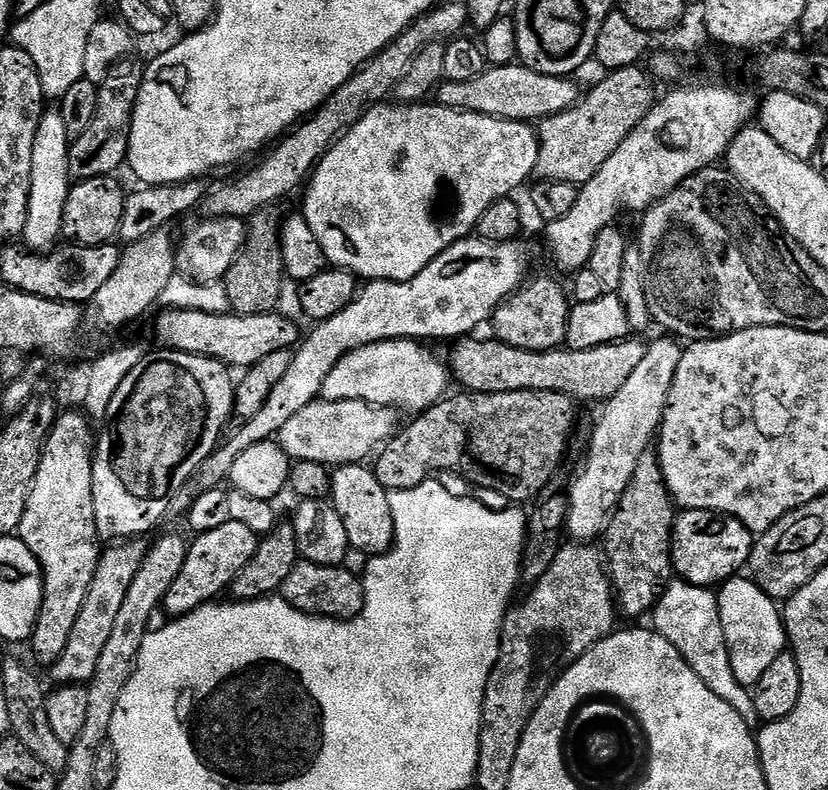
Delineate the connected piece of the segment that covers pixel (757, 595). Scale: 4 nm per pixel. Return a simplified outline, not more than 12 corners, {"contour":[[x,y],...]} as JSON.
{"contour":[[751,578],[719,585],[730,666],[742,687],[786,651],[777,601]]}

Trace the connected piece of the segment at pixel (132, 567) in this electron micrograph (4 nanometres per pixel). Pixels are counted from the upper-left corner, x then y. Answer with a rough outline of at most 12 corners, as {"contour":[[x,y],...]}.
{"contour":[[129,538],[101,551],[53,685],[84,686],[148,554]]}

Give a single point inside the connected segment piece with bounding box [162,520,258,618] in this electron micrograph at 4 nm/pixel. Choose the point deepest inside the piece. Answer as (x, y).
(216, 557)

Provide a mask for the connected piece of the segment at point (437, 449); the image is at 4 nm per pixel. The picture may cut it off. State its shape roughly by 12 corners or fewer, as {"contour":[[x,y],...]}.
{"contour":[[457,391],[379,449],[389,493],[468,468],[505,501],[557,479],[577,401]]}

